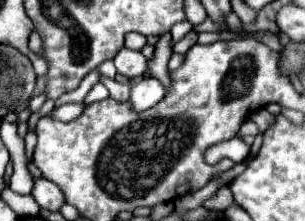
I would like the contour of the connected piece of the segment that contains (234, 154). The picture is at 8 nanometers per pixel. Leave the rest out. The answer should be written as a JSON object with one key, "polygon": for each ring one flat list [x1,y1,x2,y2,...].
{"polygon":[[230,138,222,144,216,144,208,148,205,152,205,161,210,165,215,165,219,158,229,158,232,162,242,162,250,154,250,146,242,138]]}

